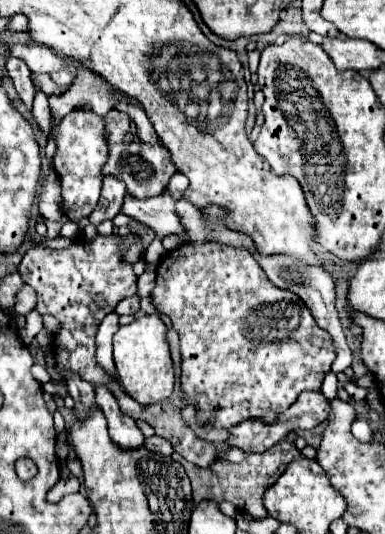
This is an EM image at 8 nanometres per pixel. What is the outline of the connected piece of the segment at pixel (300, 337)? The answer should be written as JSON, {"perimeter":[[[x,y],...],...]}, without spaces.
{"perimeter":[[[183,243],[163,257],[163,265],[157,265],[157,285],[151,291],[151,301],[157,311],[171,319],[173,329],[179,333],[183,357],[181,395],[185,403],[195,405],[203,425],[211,423],[217,429],[229,429],[243,419],[263,417],[267,411],[281,413],[297,401],[299,393],[319,391],[335,359],[331,335],[315,325],[311,311],[299,297],[271,285],[247,249]]]}

